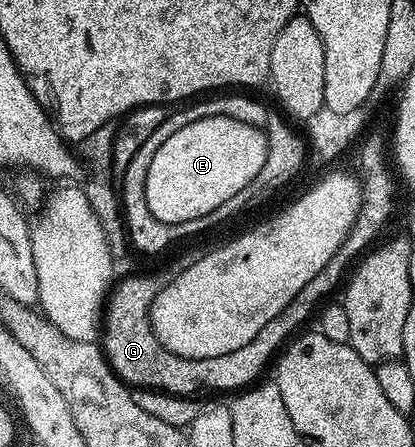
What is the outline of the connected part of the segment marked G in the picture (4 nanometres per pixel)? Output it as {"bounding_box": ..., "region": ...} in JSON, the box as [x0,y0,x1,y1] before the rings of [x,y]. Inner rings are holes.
{"bounding_box":[102,260,343,396],"region":[[[336,260],[336,268],[332,268],[328,276],[318,273],[288,304],[288,316],[284,316],[284,320],[276,320],[276,324],[272,324],[272,328],[268,328],[268,332],[264,332],[264,336],[260,336],[260,340],[256,340],[252,348],[244,348],[244,352],[236,352],[236,356],[224,353],[220,354],[220,360],[200,360],[200,364],[188,364],[188,360],[172,360],[168,352],[160,352],[160,348],[156,348],[156,340],[152,340],[152,332],[148,332],[148,324],[144,324],[144,320],[132,320],[132,292],[144,292],[144,274],[134,274],[126,277],[120,285],[117,283],[107,297],[106,311],[102,316],[102,351],[107,356],[112,371],[125,384],[137,389],[154,388],[157,392],[175,392],[177,396],[200,394],[196,392],[203,388],[244,390],[257,379],[255,376],[267,366],[268,359],[270,364],[273,357],[281,351],[285,341],[297,331],[295,328],[312,311],[312,315],[317,311],[318,305],[325,299],[323,296],[343,276],[340,260]]]}

